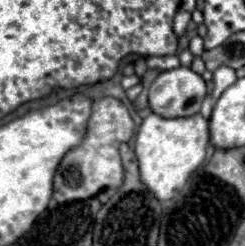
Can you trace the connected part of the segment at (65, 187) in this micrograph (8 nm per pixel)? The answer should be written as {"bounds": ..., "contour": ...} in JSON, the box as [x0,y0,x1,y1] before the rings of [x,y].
{"bounds":[53,98,133,204],"contour":[[[101,98],[93,102],[93,114],[87,122],[87,132],[79,146],[71,148],[57,172],[55,172],[55,186],[53,186],[53,198],[59,204],[75,202],[75,200],[87,200],[97,196],[105,188],[121,188],[125,180],[125,168],[119,156],[119,146],[123,142],[129,142],[133,136],[133,120],[125,104],[121,104],[117,98]]]}

